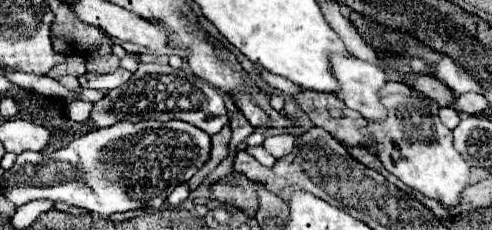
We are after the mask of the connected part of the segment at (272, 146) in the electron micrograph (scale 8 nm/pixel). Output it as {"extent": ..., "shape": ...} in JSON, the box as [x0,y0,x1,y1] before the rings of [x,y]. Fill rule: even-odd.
{"extent":[264,134,296,158],"shape":[[[280,134],[280,136],[268,136],[264,140],[264,148],[274,156],[274,158],[284,158],[288,152],[292,152],[296,146],[296,136],[294,134]]]}

